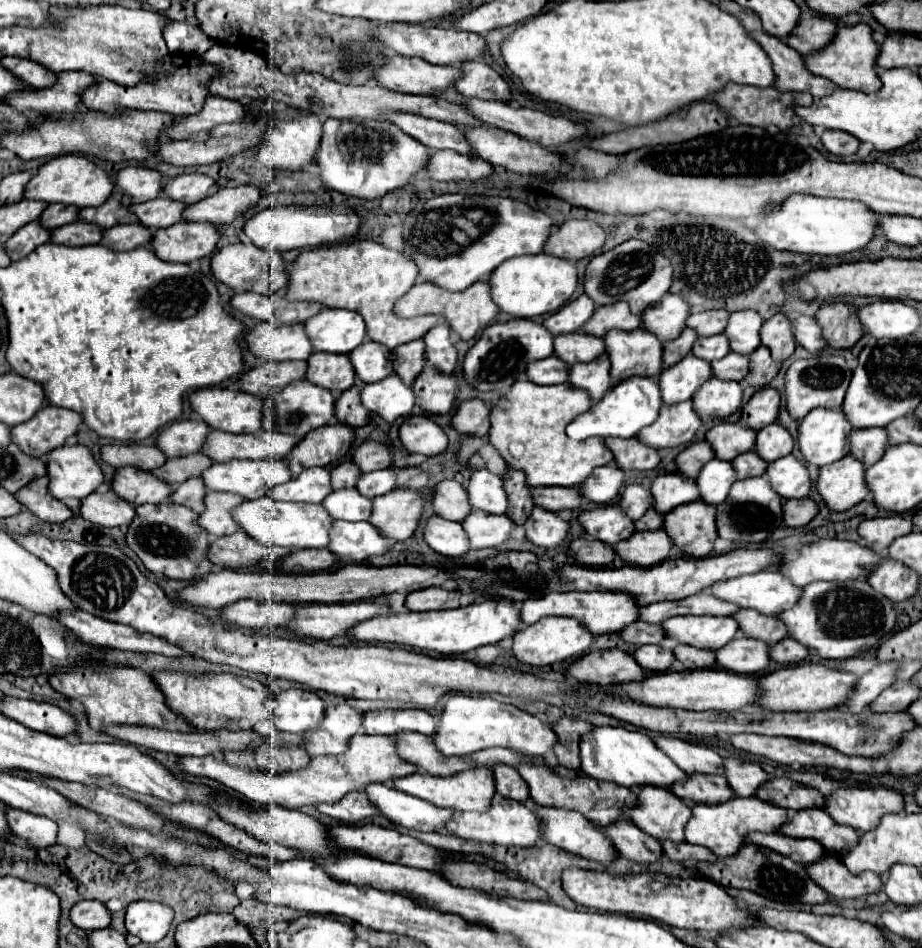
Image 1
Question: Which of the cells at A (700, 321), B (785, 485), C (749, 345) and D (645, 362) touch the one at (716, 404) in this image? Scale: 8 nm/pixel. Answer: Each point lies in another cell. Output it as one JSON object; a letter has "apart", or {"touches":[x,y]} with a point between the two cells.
{"A":"apart","B":"apart","C":"apart","D":"apart"}

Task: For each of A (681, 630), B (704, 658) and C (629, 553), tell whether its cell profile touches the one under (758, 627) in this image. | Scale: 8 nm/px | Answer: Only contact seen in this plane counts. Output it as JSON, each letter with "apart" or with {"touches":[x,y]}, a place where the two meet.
{"A":{"touches":[738,624]},"B":"apart","C":"apart"}

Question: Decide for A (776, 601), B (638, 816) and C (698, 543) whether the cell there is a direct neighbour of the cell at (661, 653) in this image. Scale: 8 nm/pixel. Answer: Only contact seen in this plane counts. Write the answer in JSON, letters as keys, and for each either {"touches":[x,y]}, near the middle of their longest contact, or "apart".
{"A":"apart","B":"apart","C":"apart"}

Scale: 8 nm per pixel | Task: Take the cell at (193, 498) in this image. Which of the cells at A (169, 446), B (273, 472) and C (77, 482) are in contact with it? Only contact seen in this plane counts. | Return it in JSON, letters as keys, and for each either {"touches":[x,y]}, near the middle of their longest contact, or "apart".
{"A":"apart","B":{"touches":[204,482]},"C":"apart"}

